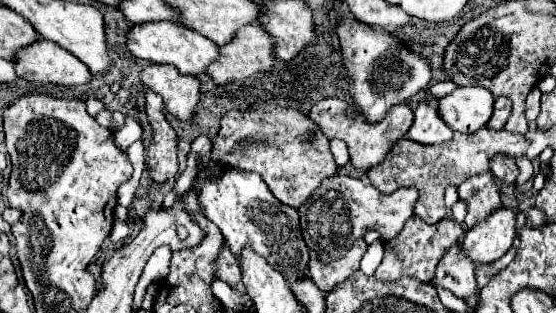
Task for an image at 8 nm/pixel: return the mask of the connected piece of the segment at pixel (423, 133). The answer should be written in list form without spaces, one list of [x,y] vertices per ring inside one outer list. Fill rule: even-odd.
[[[427,97],[419,107],[415,109],[415,123],[407,133],[409,139],[423,143],[423,145],[437,145],[445,143],[453,137],[451,127],[443,123],[443,117],[439,115],[439,99]]]

